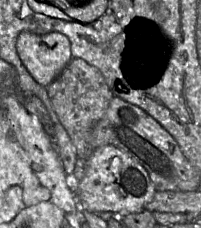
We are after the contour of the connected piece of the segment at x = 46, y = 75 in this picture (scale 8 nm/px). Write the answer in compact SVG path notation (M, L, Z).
M21 32L16 50L33 79L44 87L49 86L73 58L68 37L59 32Z

